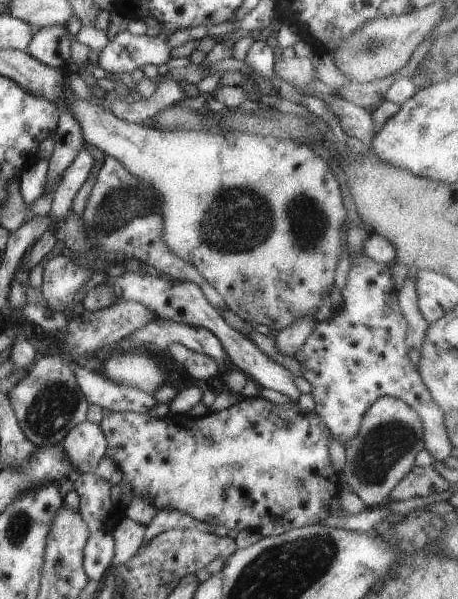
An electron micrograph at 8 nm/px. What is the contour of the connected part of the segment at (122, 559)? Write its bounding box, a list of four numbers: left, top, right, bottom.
[112,518,147,566]

